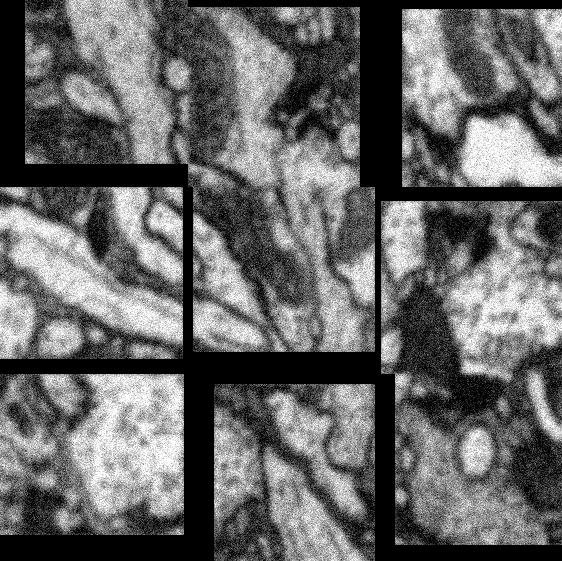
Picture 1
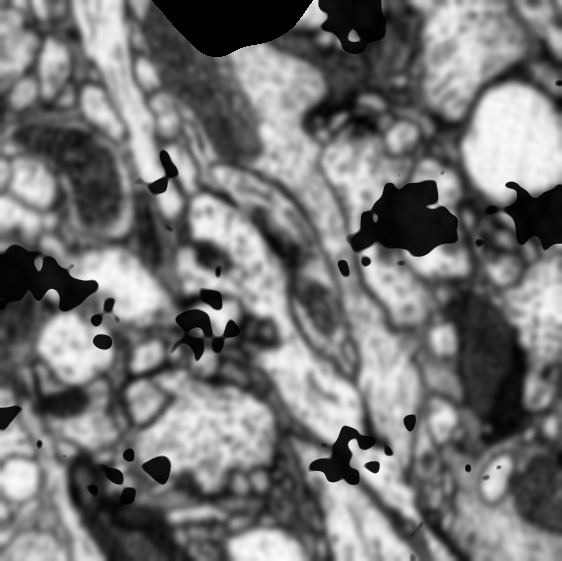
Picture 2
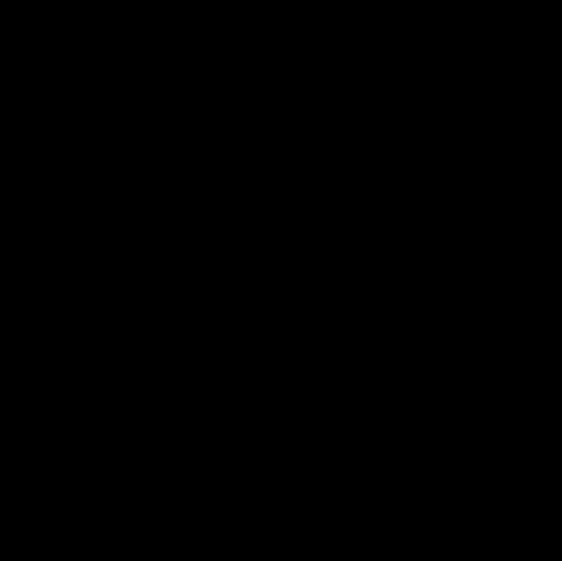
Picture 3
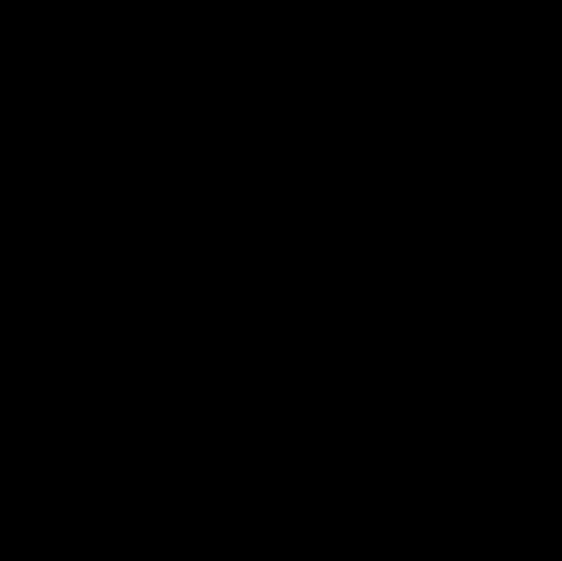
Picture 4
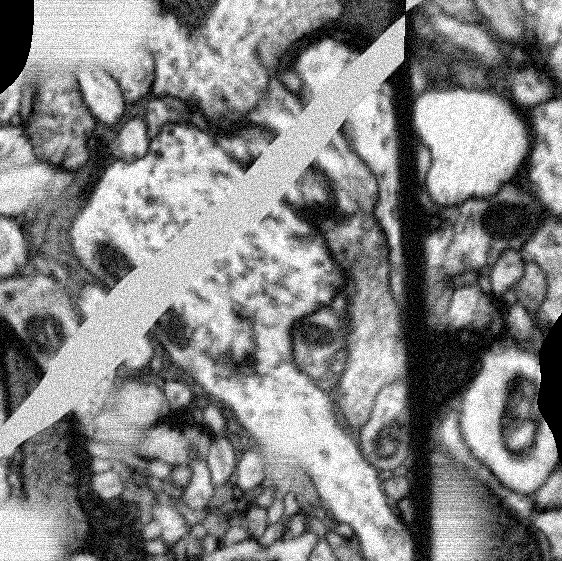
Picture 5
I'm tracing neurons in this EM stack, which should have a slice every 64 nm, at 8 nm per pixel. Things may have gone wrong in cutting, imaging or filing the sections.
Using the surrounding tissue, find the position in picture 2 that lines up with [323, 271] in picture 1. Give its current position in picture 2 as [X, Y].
[350, 294]

